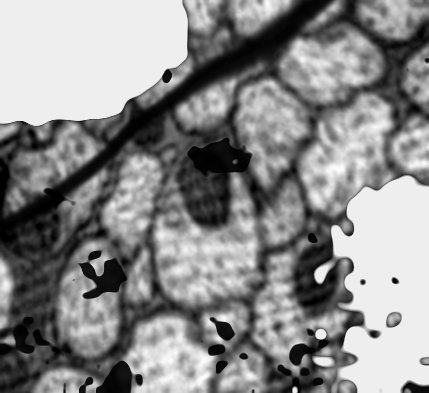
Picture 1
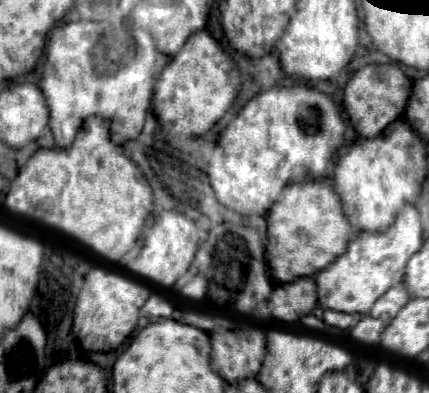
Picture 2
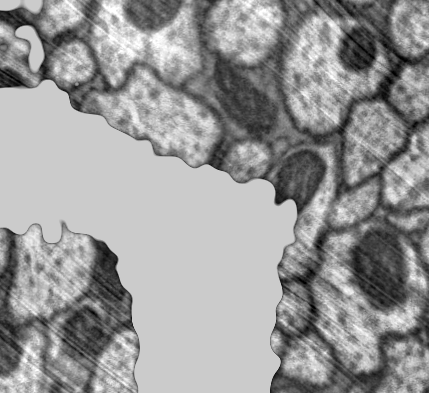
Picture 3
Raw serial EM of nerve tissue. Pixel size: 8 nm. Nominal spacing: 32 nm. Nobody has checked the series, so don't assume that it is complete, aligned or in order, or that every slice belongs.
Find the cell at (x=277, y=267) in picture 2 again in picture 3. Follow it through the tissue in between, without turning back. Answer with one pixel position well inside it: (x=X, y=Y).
(x=374, y=134)

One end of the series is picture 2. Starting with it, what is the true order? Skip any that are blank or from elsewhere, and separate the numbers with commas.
2, 1, 3

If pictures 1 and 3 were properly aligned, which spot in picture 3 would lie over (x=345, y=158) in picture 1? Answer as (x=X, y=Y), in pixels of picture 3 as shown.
(x=427, y=164)

